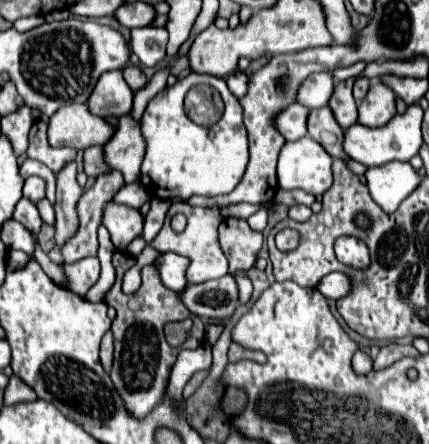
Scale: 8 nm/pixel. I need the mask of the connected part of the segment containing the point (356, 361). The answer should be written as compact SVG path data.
M357 350L353 356L353 370L357 374L367 374L367 372L371 372L371 368L373 368L373 358L367 352Z

